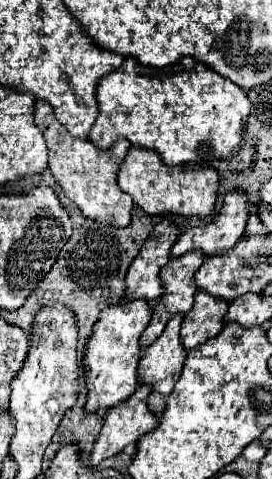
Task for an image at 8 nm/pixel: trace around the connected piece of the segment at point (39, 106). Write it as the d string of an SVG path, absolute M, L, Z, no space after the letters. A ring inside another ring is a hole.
M35 101L35 125L41 129L47 149L49 149L49 171L55 181L65 191L67 199L73 201L81 213L97 223L105 223L105 227L127 227L131 223L133 199L123 193L117 185L117 171L123 159L129 153L131 143L127 139L119 139L111 149L97 149L89 139L77 139L67 133L67 129L55 119L53 109L45 101Z

